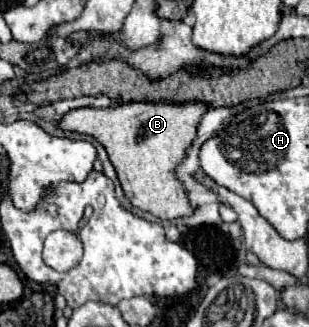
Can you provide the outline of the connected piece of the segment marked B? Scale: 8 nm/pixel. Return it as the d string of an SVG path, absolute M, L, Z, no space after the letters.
M127 102L113 108L71 110L59 124L63 130L89 134L105 146L133 206L161 220L175 220L195 212L175 170L185 160L207 106L207 102Z

